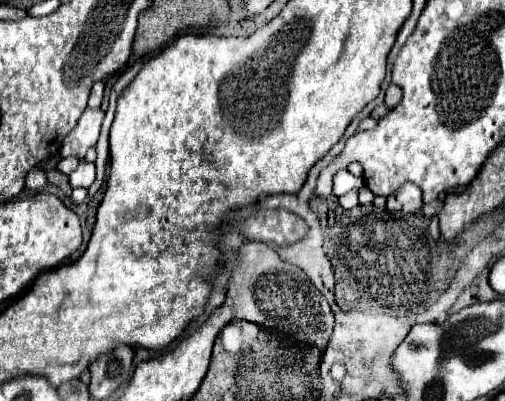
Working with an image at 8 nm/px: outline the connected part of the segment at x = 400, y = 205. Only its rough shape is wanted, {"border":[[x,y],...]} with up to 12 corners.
{"border":[[410,182],[390,194],[386,208],[418,212],[422,190]]}

